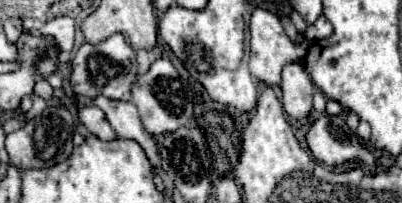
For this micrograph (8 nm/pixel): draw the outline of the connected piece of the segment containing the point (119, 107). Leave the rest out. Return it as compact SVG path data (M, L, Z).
M94 96L94 100L88 100L86 104L98 106L98 108L106 114L106 118L108 118L110 126L114 128L114 132L118 134L118 138L132 138L132 140L136 140L136 142L144 148L144 152L146 152L146 156L148 156L148 160L150 160L150 164L154 166L154 172L156 172L158 176L164 176L162 166L160 166L160 160L158 160L156 142L154 142L154 138L142 128L142 120L140 120L138 110L136 110L136 106L134 106L132 102L110 100L110 98L106 98L106 96Z

